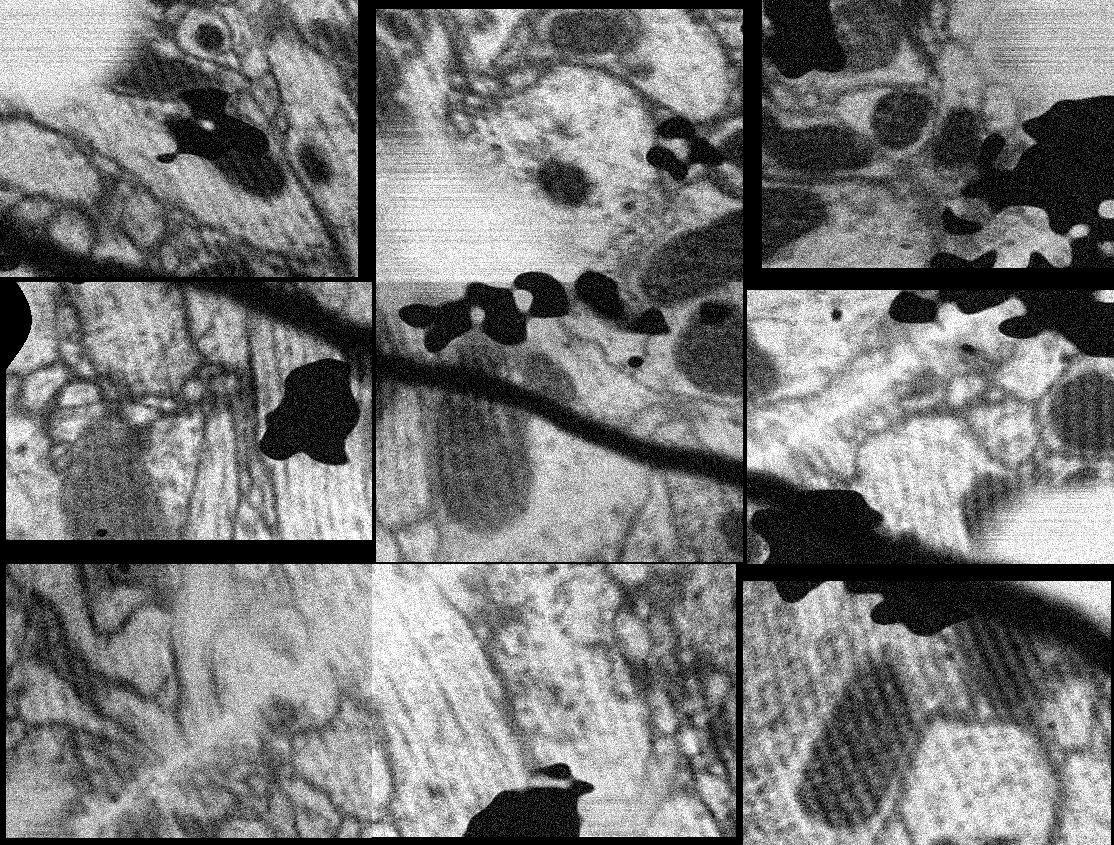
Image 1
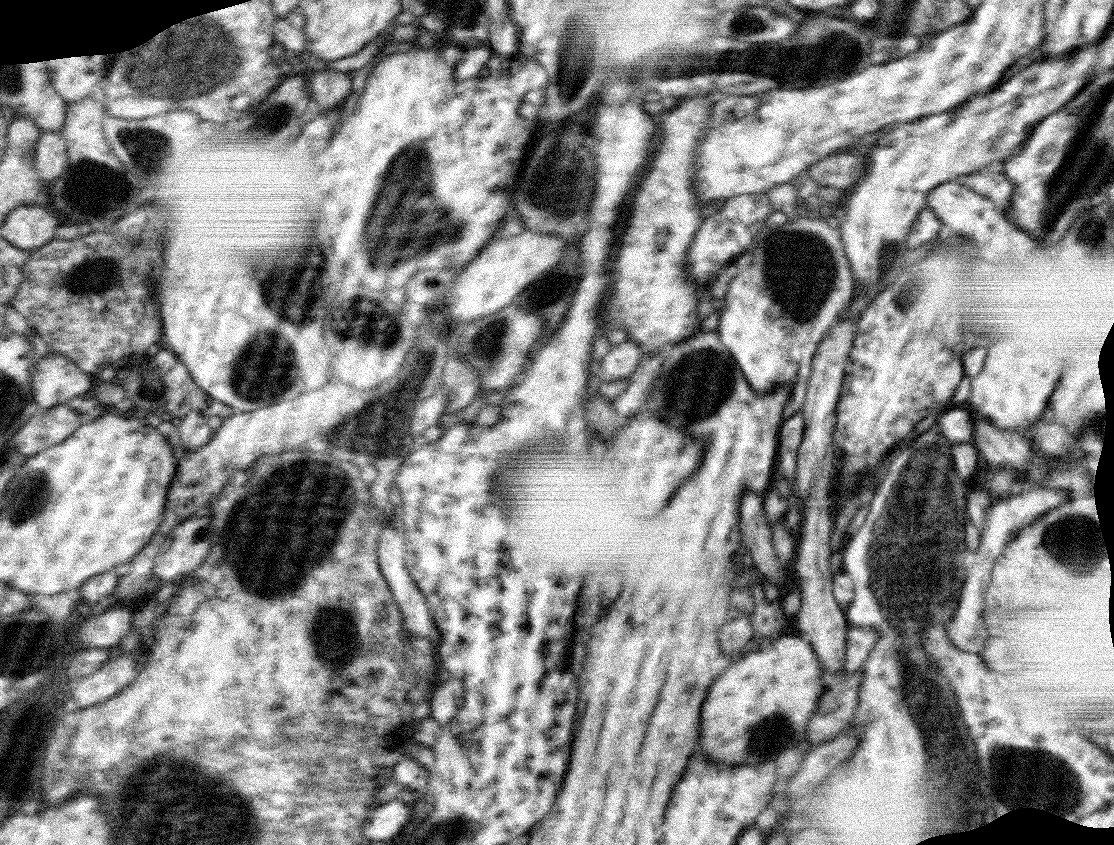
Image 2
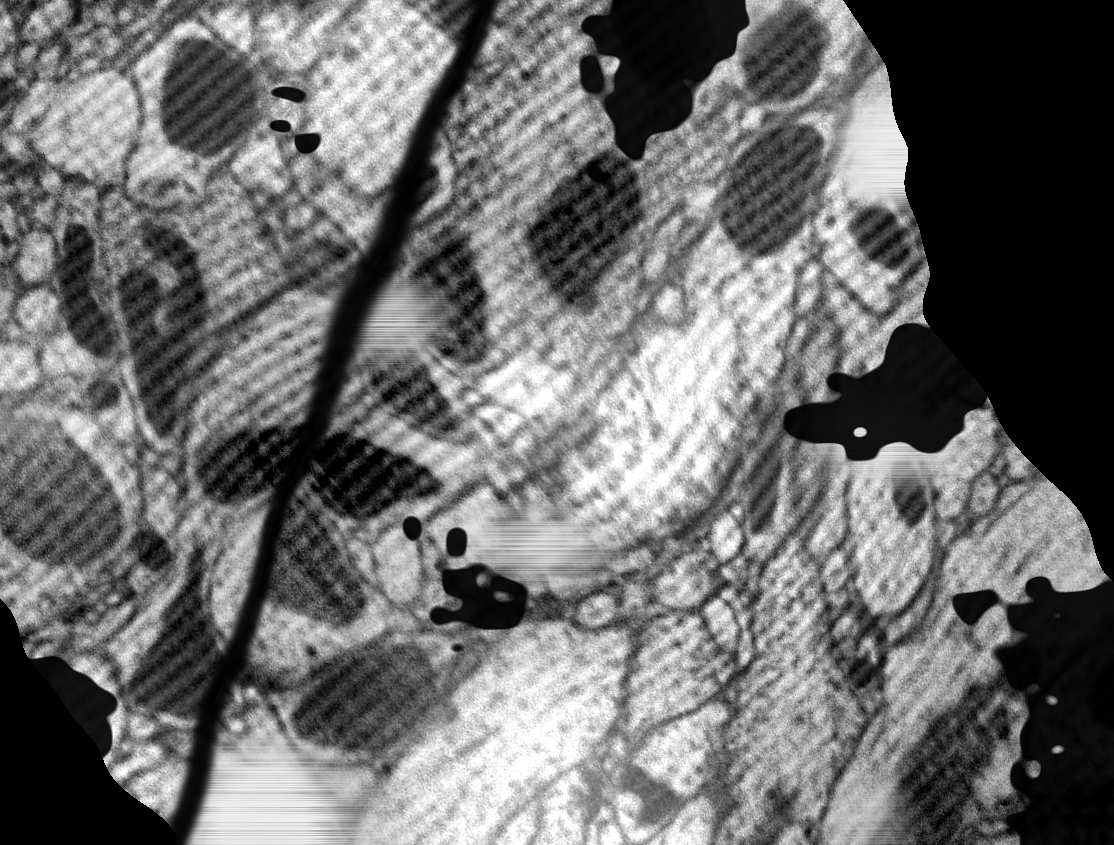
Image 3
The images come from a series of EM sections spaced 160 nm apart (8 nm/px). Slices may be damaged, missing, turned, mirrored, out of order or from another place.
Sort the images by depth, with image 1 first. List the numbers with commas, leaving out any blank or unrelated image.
1, 2, 3

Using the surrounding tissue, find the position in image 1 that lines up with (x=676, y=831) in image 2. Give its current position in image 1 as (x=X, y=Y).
(x=377, y=803)

